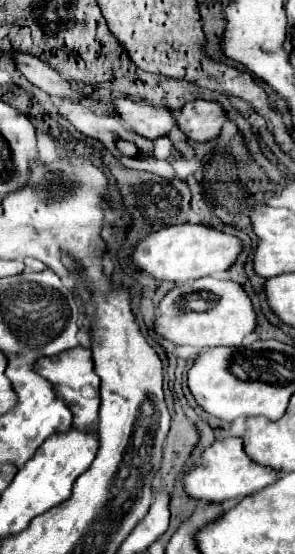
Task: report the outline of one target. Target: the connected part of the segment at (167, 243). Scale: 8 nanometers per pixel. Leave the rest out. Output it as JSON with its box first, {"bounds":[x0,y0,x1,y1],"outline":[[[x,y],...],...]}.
{"bounds":[130,224,242,286],"outline":[[[180,224],[180,226],[160,228],[158,232],[144,236],[136,244],[134,254],[130,256],[130,262],[138,272],[144,272],[156,280],[174,282],[176,286],[180,286],[180,284],[198,280],[202,276],[228,270],[228,266],[236,262],[240,250],[242,246],[234,236],[228,236],[224,232],[218,232],[202,224]]]}

